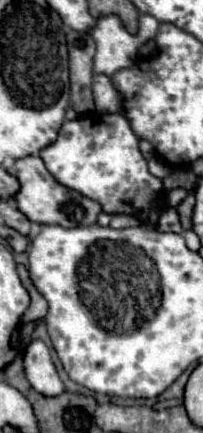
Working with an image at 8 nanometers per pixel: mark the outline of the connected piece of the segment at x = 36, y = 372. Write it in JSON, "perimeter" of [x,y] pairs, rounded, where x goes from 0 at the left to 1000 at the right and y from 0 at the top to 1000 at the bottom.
{"perimeter":[[[172,783],[123,811],[123,866],[153,894],[232,917],[281,917],[320,903],[320,889],[261,843],[232,797]]]}

